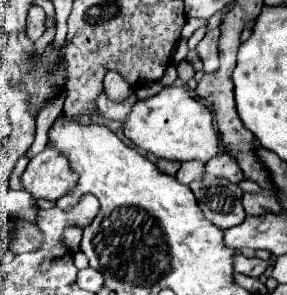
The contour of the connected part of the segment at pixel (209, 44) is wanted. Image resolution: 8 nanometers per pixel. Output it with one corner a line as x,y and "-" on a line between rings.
213,29
213,31
207,31
207,35
197,45
197,53
203,63
203,73
213,73
219,65
217,39
219,39
219,29

